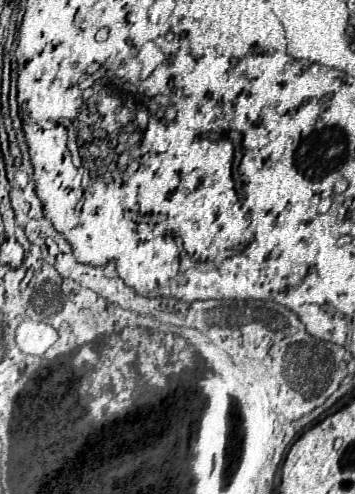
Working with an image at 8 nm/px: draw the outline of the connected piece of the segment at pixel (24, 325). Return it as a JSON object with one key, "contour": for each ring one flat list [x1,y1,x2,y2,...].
{"contour":[[24,320,16,328,16,346,24,354,42,356,56,342,56,338,58,338,58,332,54,328,32,320]]}

